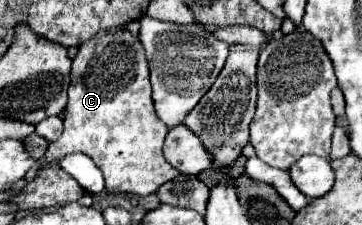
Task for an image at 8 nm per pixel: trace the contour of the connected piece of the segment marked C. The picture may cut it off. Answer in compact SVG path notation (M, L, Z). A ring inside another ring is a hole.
M123 27L101 31L95 39L91 39L79 47L79 53L73 59L73 67L71 67L69 103L65 107L63 123L65 123L63 135L55 143L49 143L45 155L41 159L43 165L59 165L59 161L69 153L85 153L103 171L107 191L135 193L135 195L143 195L143 197L157 191L163 183L167 183L179 175L179 171L173 169L165 161L163 151L161 151L169 127L157 117L153 101L151 101L149 67L147 67L143 45L137 37L133 39L133 35L127 33L127 29L123 29Z

